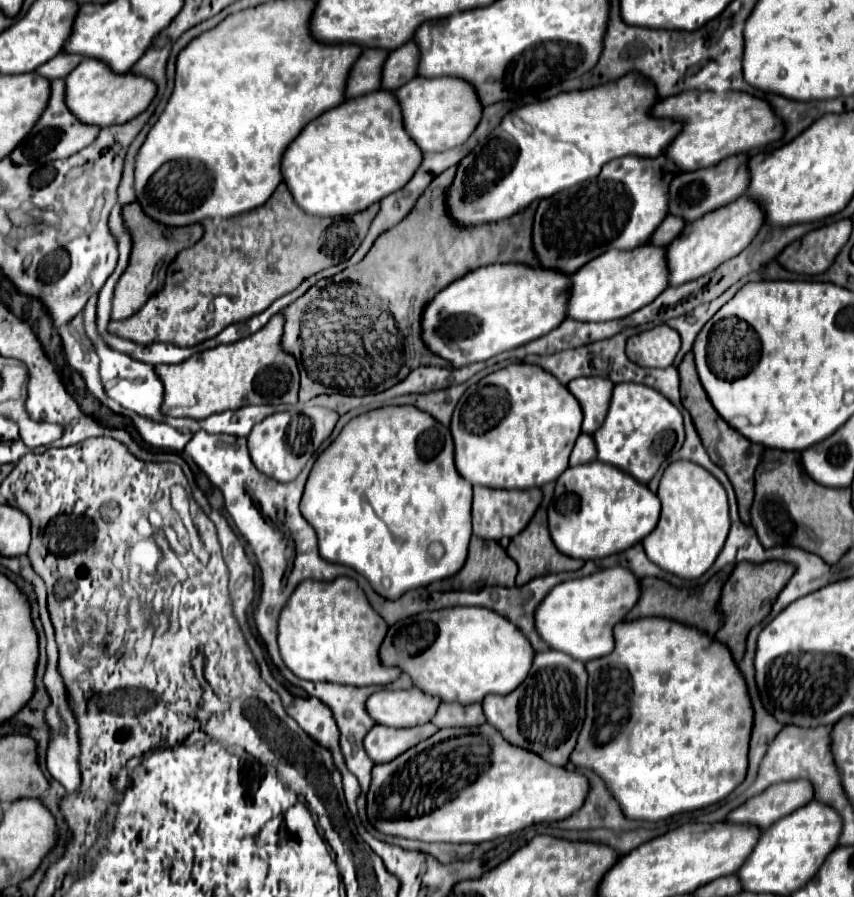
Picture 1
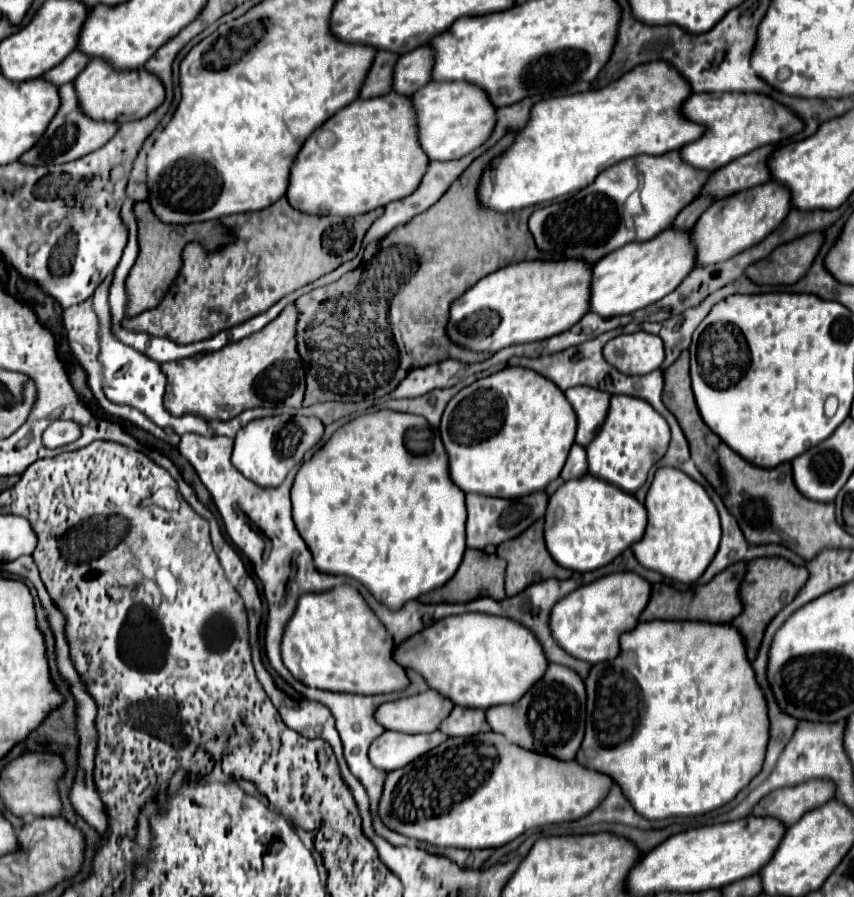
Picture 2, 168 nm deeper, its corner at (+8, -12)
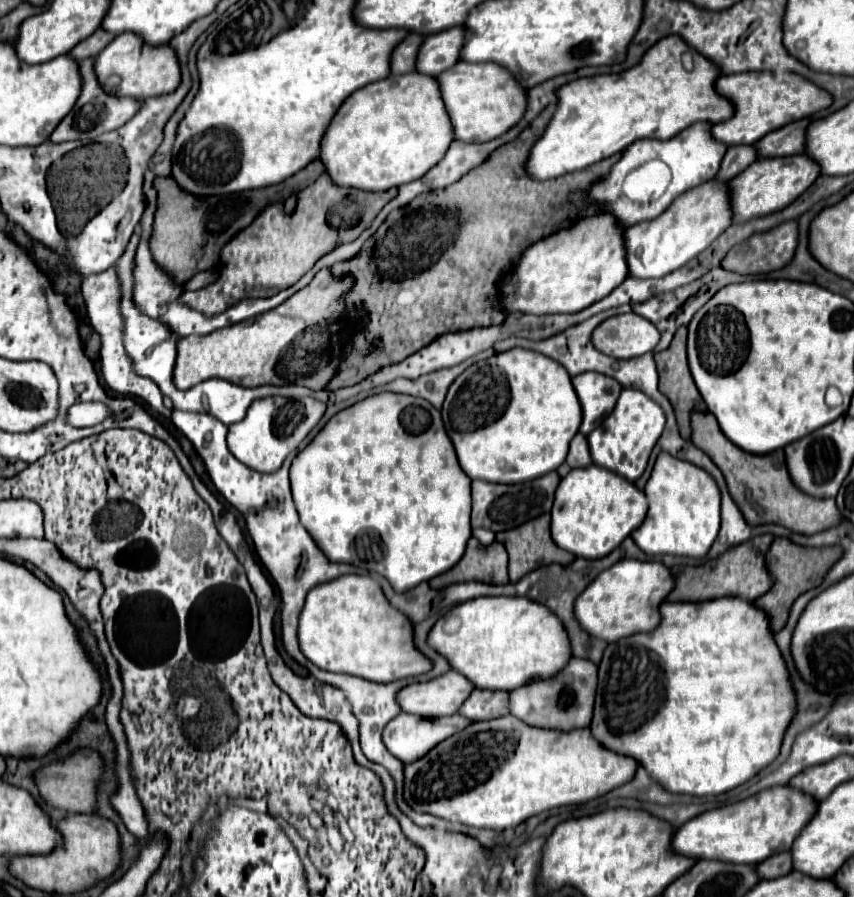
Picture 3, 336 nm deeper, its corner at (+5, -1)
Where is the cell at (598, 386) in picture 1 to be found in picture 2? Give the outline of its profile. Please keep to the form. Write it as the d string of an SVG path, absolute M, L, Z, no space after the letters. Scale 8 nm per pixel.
M572 387L566 391L566 399L574 407L578 415L578 431L576 443L586 447L598 433L600 425L606 419L610 407L610 393L592 389L592 387Z

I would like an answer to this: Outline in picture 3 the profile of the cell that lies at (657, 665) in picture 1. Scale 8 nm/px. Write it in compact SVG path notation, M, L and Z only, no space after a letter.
M719 598L719 600L697 602L697 604L663 602L661 604L661 624L655 630L651 630L647 634L635 634L635 636L619 640L615 646L613 644L607 646L603 660L599 664L599 686L597 686L591 734L607 750L635 758L651 774L651 778L667 792L689 794L689 796L709 796L709 794L717 796L717 794L723 794L723 792L729 792L729 790L741 786L743 782L753 778L761 768L765 768L767 764L771 764L777 758L783 734L785 734L793 714L795 714L795 694L793 694L793 688L789 682L785 662L781 658L781 652L775 646L773 636L769 632L765 612L757 610L751 602L745 602L741 598Z

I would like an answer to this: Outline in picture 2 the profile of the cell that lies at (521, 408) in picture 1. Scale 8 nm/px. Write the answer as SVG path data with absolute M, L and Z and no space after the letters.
M504 367L490 377L478 379L458 391L446 405L440 423L442 443L450 457L450 477L464 491L490 497L524 497L524 493L546 489L554 481L568 457L576 433L576 413L562 389L550 379L526 369Z

